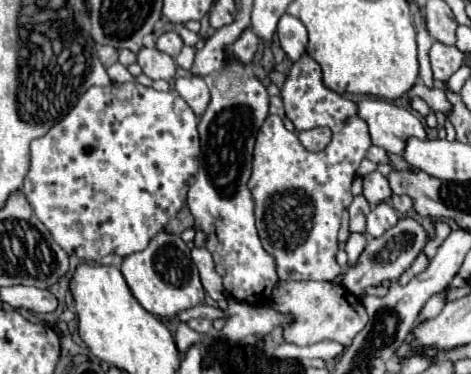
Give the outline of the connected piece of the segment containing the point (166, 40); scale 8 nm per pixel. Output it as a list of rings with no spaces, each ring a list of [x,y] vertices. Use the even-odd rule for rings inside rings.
[[[174,30],[162,34],[162,36],[156,40],[156,48],[162,50],[162,52],[166,52],[166,54],[170,54],[172,58],[178,56],[178,52],[182,50],[182,46],[184,46],[184,42],[182,42],[182,38],[178,36],[178,32],[174,32]]]

